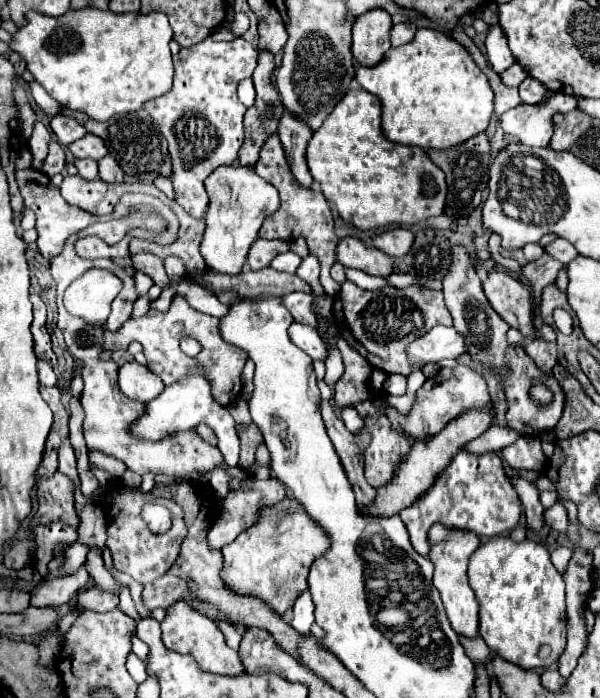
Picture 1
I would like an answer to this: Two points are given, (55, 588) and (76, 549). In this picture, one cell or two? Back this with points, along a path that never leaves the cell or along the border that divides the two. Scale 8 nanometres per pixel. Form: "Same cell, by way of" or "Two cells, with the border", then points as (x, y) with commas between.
Two cells, with the border (60, 576), (67, 578), (68, 576), (74, 575), (82, 566), (84, 566)

